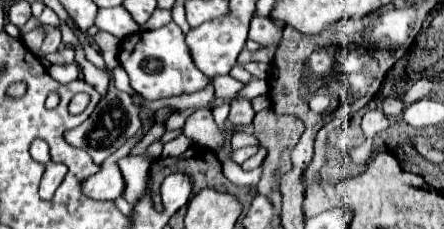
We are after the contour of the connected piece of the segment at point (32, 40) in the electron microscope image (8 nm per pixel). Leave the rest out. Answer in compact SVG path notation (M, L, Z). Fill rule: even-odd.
M37 27L37 29L21 35L21 41L23 41L23 43L29 47L29 51L33 51L33 53L41 47L43 39L45 39L45 29L43 29L43 27Z

